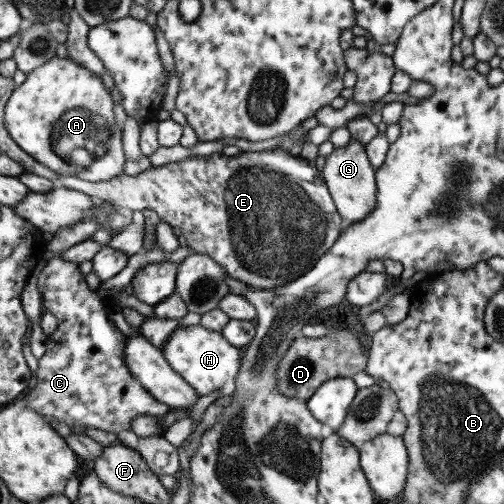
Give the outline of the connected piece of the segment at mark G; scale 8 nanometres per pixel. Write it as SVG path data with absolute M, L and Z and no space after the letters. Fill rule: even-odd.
M351 138L345 146L333 148L325 156L320 174L326 181L339 216L342 216L343 221L347 221L348 225L363 221L371 213L376 198L374 168L371 166L366 149L361 142Z

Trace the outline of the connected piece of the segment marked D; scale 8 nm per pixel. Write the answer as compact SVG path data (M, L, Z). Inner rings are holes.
M343 326L336 330L331 328L323 338L299 337L289 347L289 351L279 363L277 369L277 388L281 394L289 398L299 398L307 400L317 390L319 386L329 379L336 377L351 378L353 374L365 370L365 356L361 354L355 338L349 334L350 329Z

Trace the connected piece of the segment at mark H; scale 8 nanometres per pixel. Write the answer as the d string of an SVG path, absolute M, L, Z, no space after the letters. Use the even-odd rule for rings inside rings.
M197 324L197 326L178 326L169 344L163 348L163 352L175 371L187 380L200 395L207 396L207 394L221 390L229 380L235 381L244 363L243 349L231 344L222 332Z

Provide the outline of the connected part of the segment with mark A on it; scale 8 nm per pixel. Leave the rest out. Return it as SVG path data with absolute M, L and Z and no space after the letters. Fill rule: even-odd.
M55 56L30 72L25 82L16 88L6 106L5 126L25 152L57 174L95 182L108 181L123 175L126 159L123 127L115 121L113 103L103 80L93 70L73 59Z

